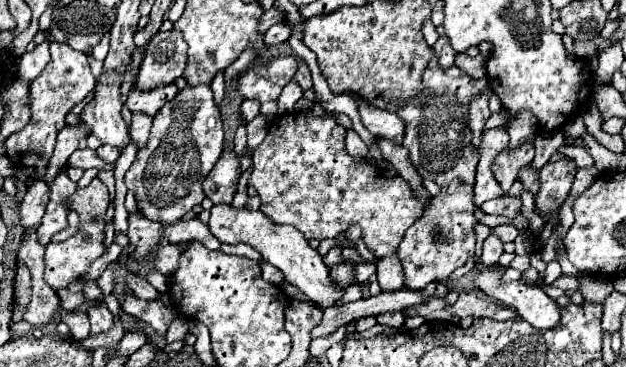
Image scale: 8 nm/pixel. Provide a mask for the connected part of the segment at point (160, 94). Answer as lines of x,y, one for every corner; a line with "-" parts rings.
133,69
133,85
129,89
129,97
127,97
127,109
129,111
141,111
147,115
155,115
167,101
171,101
177,95
177,87
175,85
165,85
165,87
155,87
153,91
137,91
135,87
135,77
137,77
139,69

